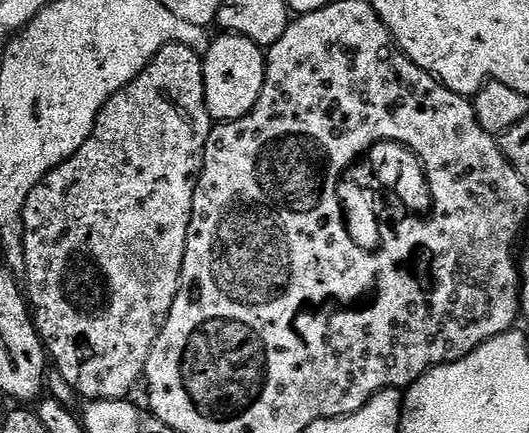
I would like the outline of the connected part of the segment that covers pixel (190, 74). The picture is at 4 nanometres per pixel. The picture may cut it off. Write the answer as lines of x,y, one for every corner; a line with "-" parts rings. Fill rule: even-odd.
168,45
163,47
163,51
159,51
159,55
155,55
155,59
151,59
151,63
138,75
134,81
127,83
127,87
123,87
110,101
103,107
103,111
99,111
95,127
91,131
91,135
87,139
87,143
83,143
83,147
79,147
79,151
75,151
75,155
71,155
71,159
67,159
62,165
57,165
42,179
35,187
35,191
31,191
31,195
25,204
25,210
21,212
21,222
25,228
25,251
23,260
25,260
25,281
23,277
23,285
27,290
27,300
31,306
33,315
33,323
37,326
37,333
41,337
41,341
45,344
45,352
57,364
57,369
61,372
61,377
74,389
77,393
82,393
85,399
96,399
99,401
119,401
130,396
129,392
136,387
137,381
142,380
145,372
145,364
151,355
151,347
155,343
155,339
159,335
159,331
165,325
167,315
171,311
171,307
175,303
175,295
181,286
181,272
183,271
183,255
187,247
187,227
191,223
191,211
193,210
193,196
195,195
195,187
197,186
197,178
201,176
201,167
205,163
205,148
209,142
209,136
214,127
214,120
209,115
209,108
205,102
205,80
203,79
203,57
202,54
196,53
191,47
186,45

